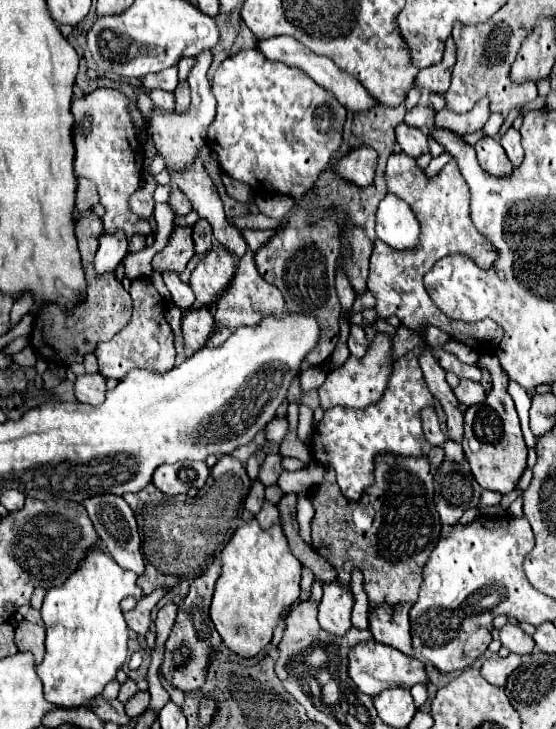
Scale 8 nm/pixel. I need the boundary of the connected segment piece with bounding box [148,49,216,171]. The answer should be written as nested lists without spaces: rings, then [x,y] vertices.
[[[206,49],[196,57],[196,65],[188,77],[188,85],[190,85],[190,107],[184,113],[176,113],[176,111],[164,111],[160,107],[154,105],[152,115],[150,115],[150,125],[148,131],[152,135],[152,145],[158,151],[158,155],[164,157],[166,167],[172,171],[186,171],[188,167],[192,167],[196,155],[204,149],[206,145],[206,131],[214,119],[216,113],[216,99],[212,95],[212,87],[206,79],[208,67],[212,63],[212,51]]]

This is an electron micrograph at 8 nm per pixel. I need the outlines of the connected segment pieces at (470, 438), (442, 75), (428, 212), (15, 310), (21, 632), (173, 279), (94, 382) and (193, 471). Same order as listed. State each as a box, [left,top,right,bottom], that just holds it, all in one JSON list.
[[462,353,526,493],[416,37,456,93],[368,153,502,351],[10,295,32,327],[14,621,44,665],[164,271,194,311],[74,373,106,405],[152,461,210,495]]

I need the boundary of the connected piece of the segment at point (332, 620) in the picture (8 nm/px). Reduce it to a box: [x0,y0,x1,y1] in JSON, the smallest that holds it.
[318,579,354,635]

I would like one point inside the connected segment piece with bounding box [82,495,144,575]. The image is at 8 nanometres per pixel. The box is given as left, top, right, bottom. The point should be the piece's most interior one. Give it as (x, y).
(114, 521)

